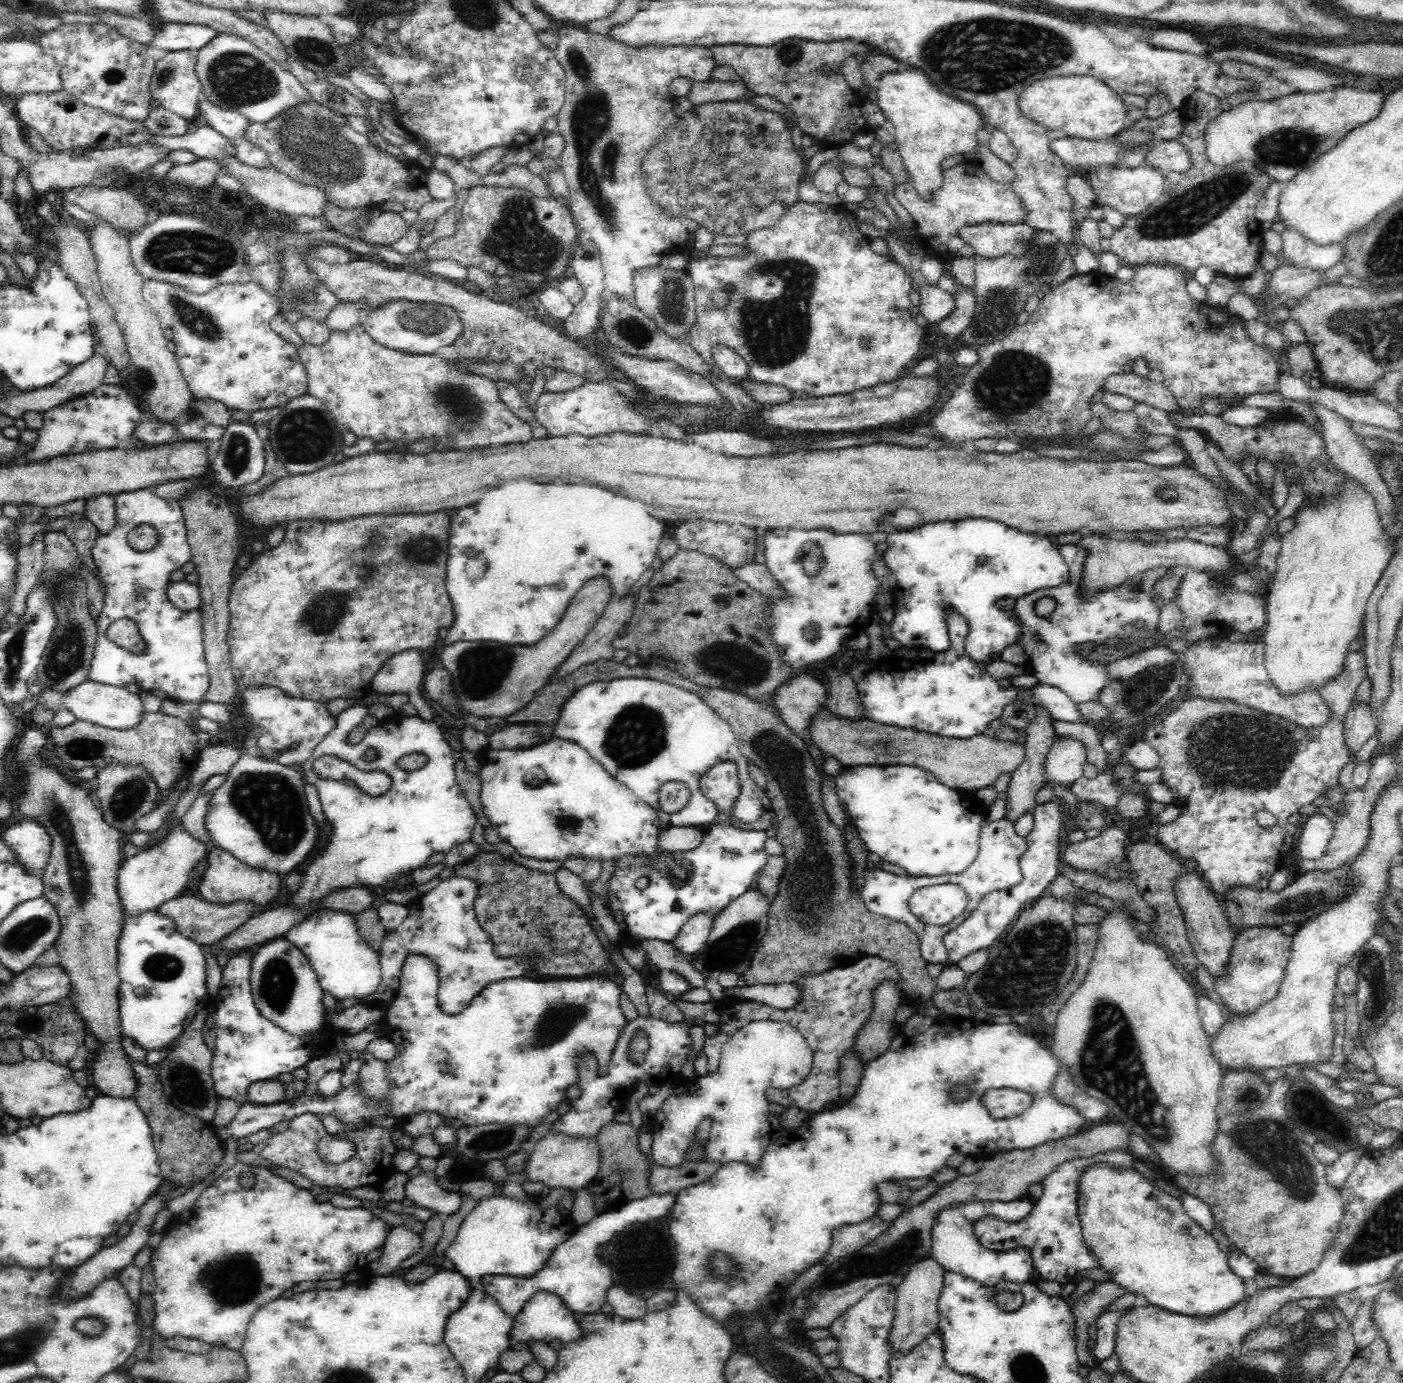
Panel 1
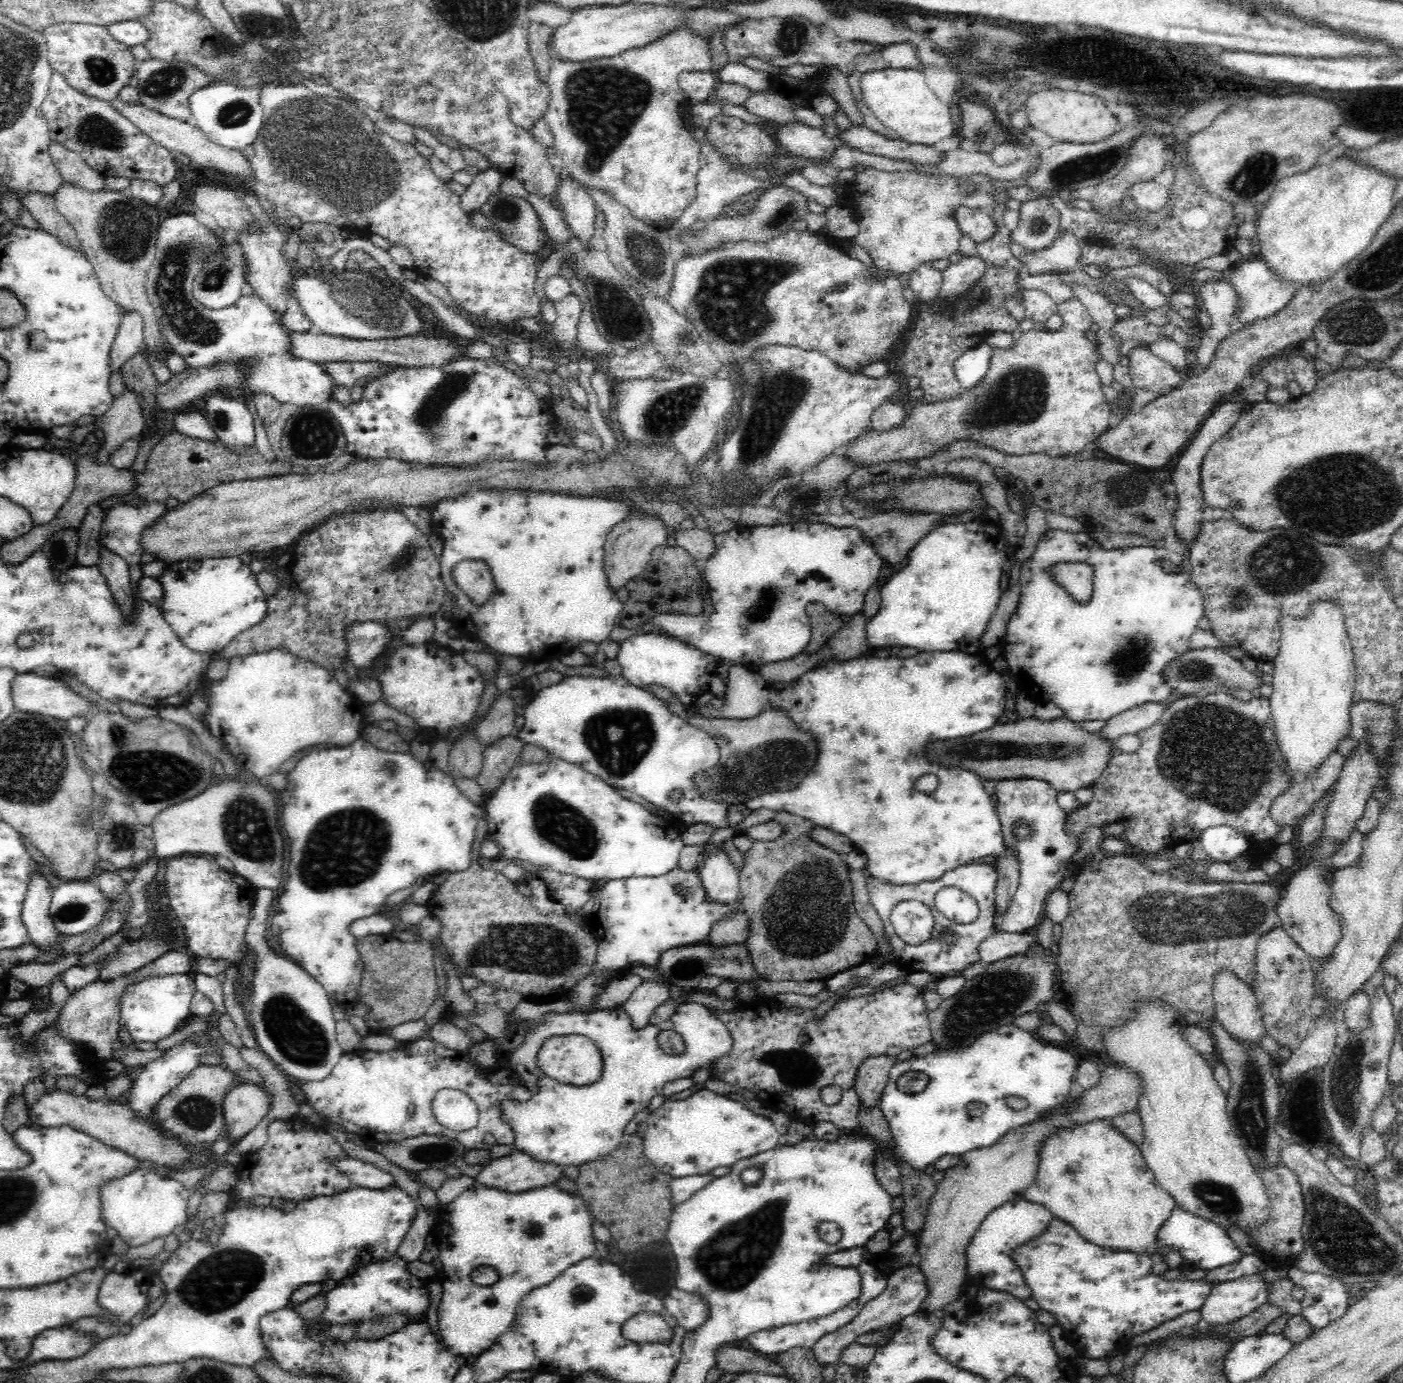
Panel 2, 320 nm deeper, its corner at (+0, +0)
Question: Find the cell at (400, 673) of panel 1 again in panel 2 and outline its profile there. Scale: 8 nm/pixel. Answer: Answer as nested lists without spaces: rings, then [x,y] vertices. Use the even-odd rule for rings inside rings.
[[[356,620],[347,626],[346,639],[348,659],[357,669],[366,670],[382,658],[392,642],[392,633],[380,623]]]

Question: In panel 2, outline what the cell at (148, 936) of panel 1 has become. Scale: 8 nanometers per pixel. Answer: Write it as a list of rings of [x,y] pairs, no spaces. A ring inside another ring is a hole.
[[[189,974],[152,977],[130,985],[121,1000],[120,1024],[128,1029],[133,1040],[158,1042],[170,1036],[184,1018],[191,1016],[189,1006],[194,990],[194,976]]]

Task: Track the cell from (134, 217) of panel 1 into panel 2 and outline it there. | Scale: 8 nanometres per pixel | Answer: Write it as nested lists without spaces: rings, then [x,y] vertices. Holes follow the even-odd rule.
[[[51,141],[49,153],[60,176],[66,182],[94,192],[106,188],[102,174],[90,169],[87,162],[59,142]]]

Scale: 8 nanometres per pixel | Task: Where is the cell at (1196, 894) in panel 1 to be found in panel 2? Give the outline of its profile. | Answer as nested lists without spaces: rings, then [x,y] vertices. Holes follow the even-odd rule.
[[[1218,971],[1213,976],[1213,1001],[1215,1002],[1214,1018],[1224,1027],[1226,1033],[1230,1034],[1230,1037],[1258,1047],[1261,1047],[1262,1038],[1268,1039],[1259,1002],[1243,979],[1236,978],[1231,971]]]

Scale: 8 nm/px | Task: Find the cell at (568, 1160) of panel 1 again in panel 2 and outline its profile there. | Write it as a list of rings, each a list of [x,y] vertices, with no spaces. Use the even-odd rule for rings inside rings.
[[[513,1150],[509,1155],[492,1159],[474,1176],[475,1186],[495,1187],[496,1190],[516,1194],[556,1182],[562,1167],[540,1162],[523,1151]]]

